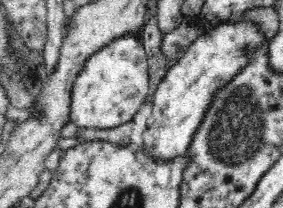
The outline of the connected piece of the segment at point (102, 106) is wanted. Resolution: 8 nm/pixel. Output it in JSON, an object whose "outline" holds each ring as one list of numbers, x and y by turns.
{"outline":[[127,33,108,46,96,52,86,61,82,72,74,83,72,93,71,120,78,126,91,126,92,128,114,128,118,125,131,124,136,111,144,104,149,96,150,73,149,58,146,49,137,33]]}

